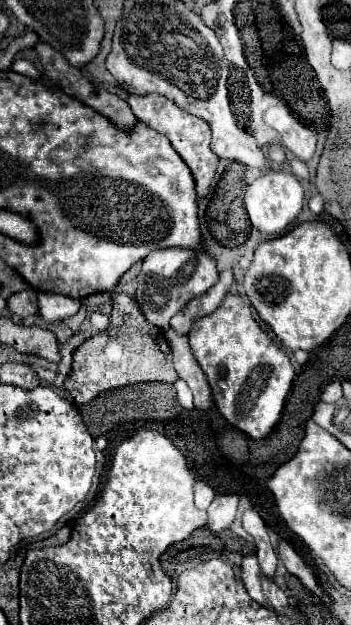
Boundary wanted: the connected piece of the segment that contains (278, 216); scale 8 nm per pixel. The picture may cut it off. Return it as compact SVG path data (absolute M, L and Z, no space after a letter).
M269 170L263 176L259 176L253 184L249 184L245 190L245 206L249 220L257 230L265 234L281 234L299 216L303 208L303 198L303 186L287 170Z

